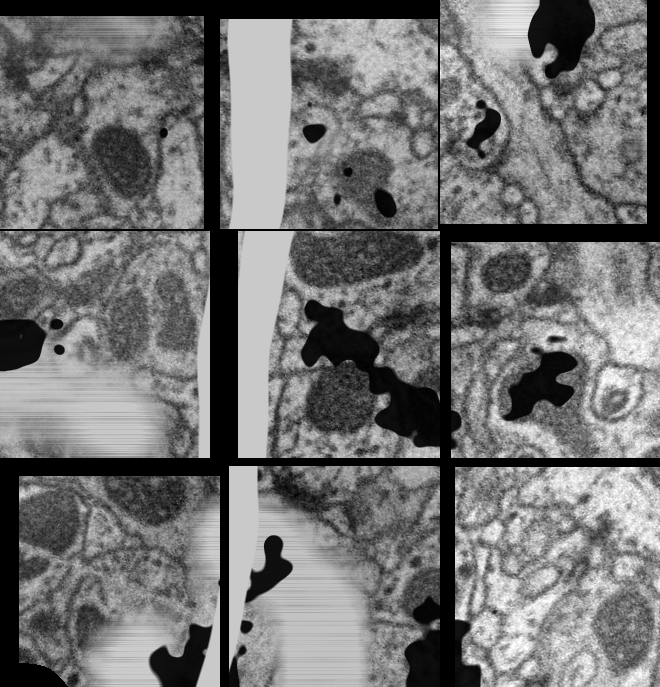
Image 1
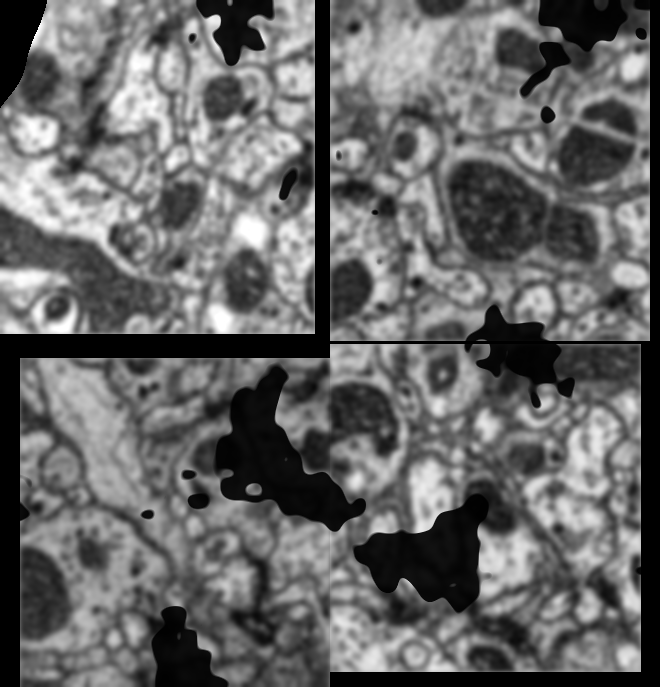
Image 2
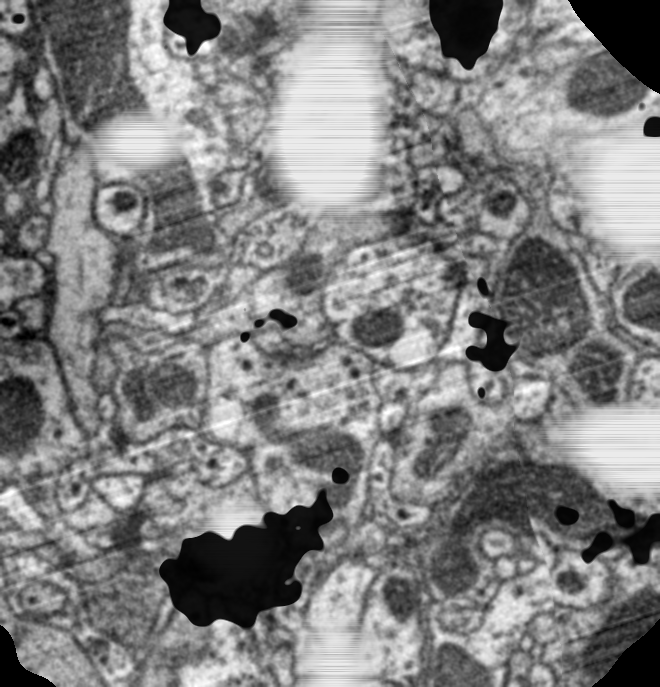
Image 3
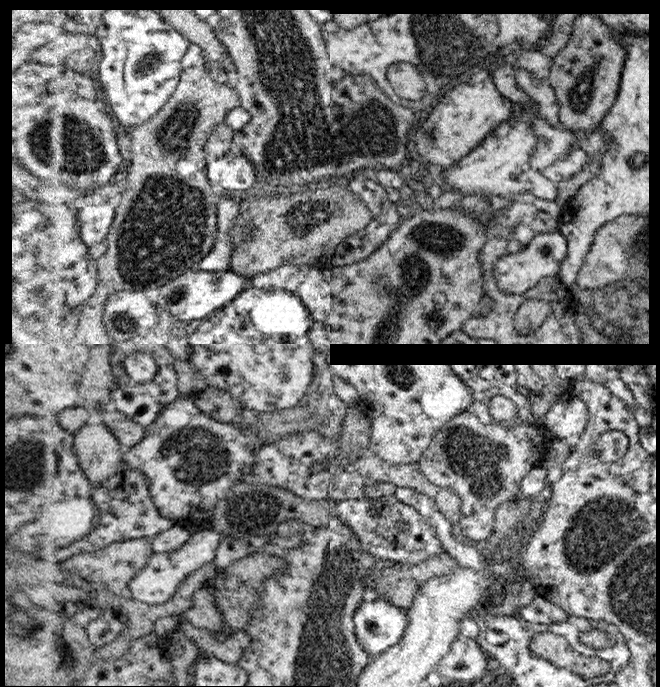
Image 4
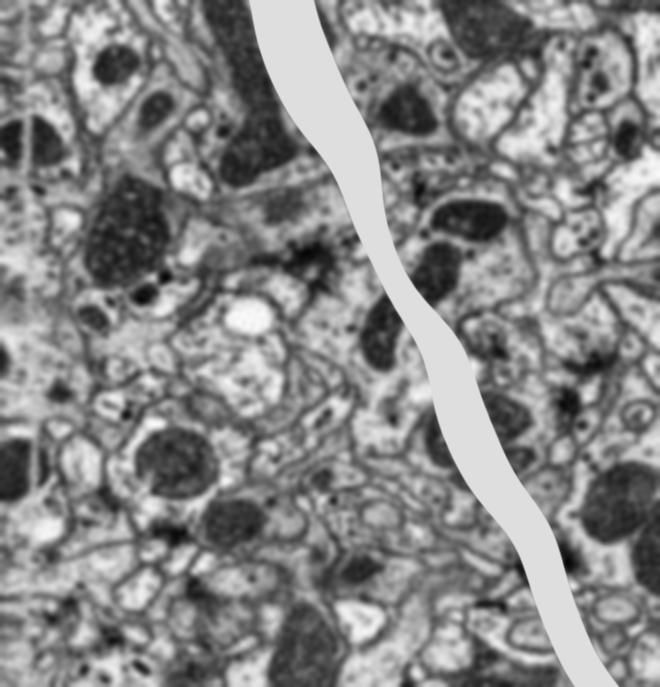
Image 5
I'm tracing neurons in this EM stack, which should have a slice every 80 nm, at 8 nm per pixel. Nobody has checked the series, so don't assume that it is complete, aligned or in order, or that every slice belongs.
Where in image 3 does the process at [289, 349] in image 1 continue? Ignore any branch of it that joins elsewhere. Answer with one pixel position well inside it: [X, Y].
[407, 388]

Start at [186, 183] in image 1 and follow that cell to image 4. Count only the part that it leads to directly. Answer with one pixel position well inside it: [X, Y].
[502, 166]

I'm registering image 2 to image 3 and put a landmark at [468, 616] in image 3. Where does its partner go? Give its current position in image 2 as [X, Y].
[555, 485]

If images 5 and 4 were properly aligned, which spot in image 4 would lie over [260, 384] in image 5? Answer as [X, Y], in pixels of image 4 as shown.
[281, 375]

